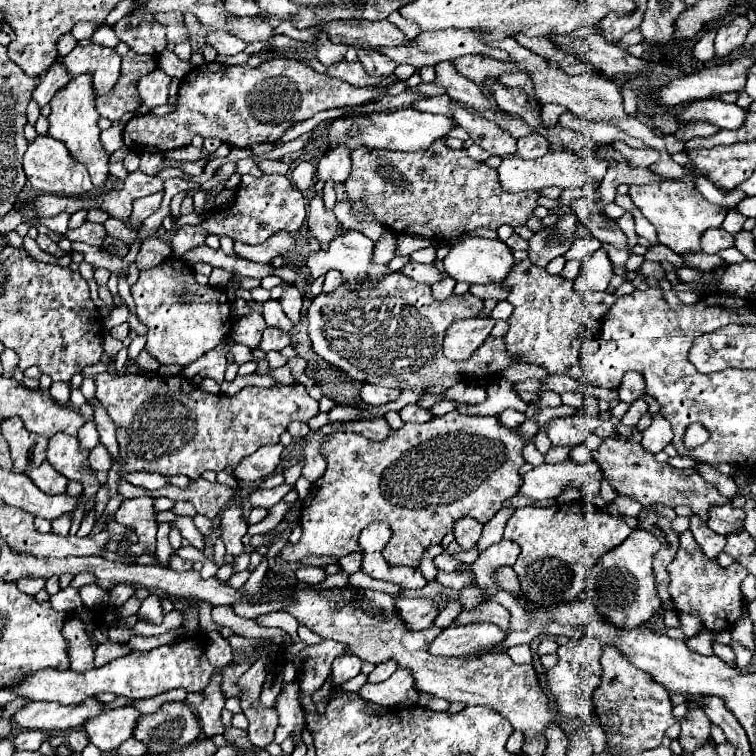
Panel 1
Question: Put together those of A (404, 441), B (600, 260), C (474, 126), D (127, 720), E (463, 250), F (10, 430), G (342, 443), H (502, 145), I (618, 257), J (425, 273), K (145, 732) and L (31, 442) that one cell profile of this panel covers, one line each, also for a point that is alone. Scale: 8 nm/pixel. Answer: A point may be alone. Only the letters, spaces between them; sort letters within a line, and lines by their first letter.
A G
B
C H
D
E
F L
I
J
K

